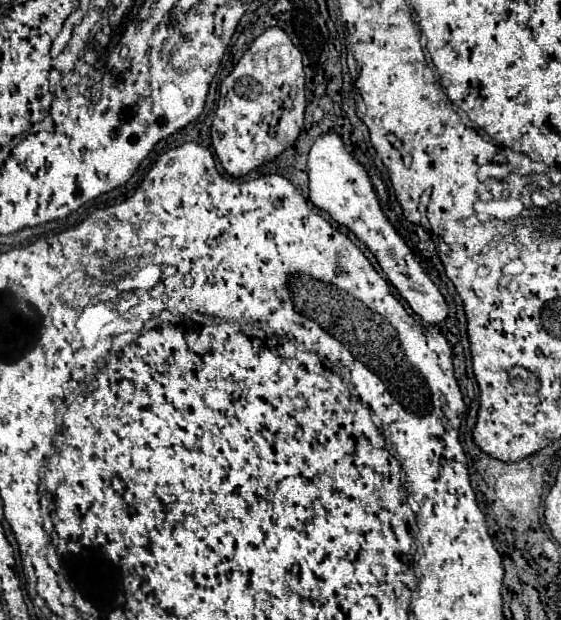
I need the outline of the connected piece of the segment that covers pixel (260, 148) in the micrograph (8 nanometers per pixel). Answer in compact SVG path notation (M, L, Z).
M266 29L220 85L218 115L212 123L214 151L232 177L244 177L288 149L304 127L306 89L302 53L280 29Z

